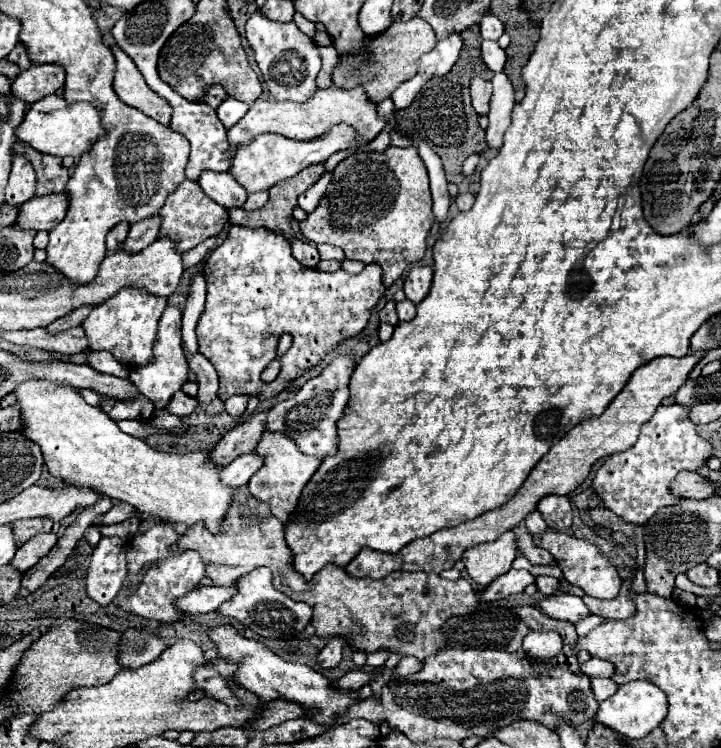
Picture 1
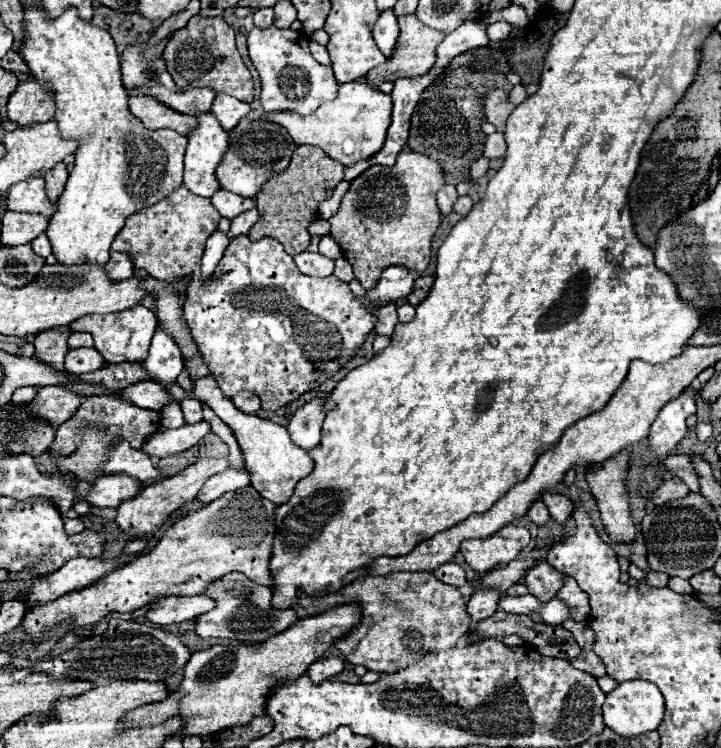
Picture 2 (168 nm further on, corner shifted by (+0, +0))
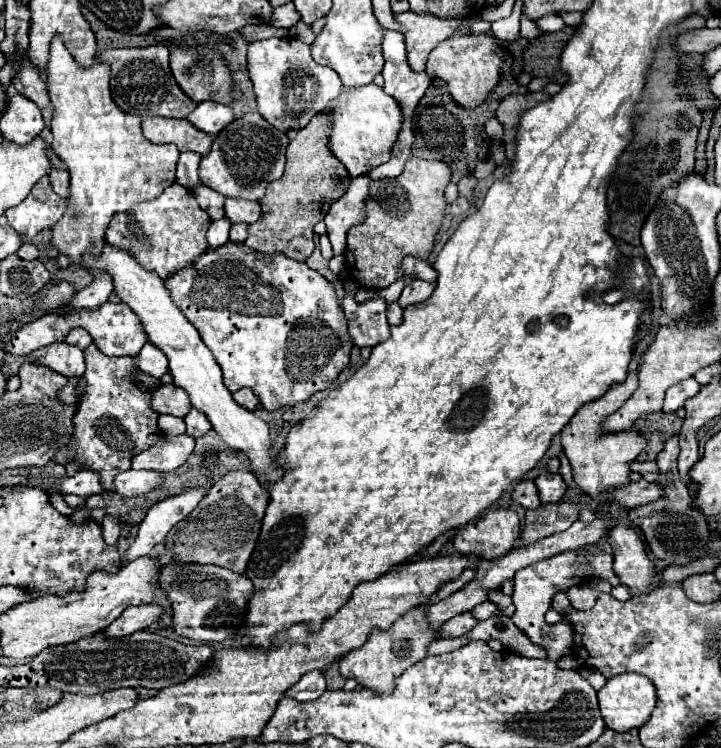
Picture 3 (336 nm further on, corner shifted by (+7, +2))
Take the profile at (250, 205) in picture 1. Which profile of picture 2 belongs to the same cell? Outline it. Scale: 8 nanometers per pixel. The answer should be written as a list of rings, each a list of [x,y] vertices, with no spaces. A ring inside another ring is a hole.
[[[252,208],[252,210],[248,210],[248,212],[242,212],[240,216],[236,216],[236,218],[232,220],[232,228],[230,228],[228,236],[232,238],[232,234],[234,234],[234,236],[248,234],[248,230],[252,228],[252,224],[254,224],[256,220],[258,220],[258,210],[256,210],[256,208]]]

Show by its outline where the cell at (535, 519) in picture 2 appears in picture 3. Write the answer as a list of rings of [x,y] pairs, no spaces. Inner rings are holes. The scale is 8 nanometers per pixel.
[[[521,480],[519,484],[515,484],[511,498],[513,498],[513,502],[521,504],[527,510],[537,510],[537,506],[541,506],[539,492],[537,492],[537,486],[533,480]]]

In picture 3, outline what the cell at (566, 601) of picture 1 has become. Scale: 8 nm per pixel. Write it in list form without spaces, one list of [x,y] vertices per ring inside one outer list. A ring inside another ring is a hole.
[[[481,602],[479,606],[475,606],[473,610],[471,610],[471,616],[477,620],[477,622],[481,622],[481,620],[487,620],[487,618],[491,618],[491,616],[495,616],[495,614],[499,614],[499,610],[497,610],[497,606],[493,606],[493,602]]]

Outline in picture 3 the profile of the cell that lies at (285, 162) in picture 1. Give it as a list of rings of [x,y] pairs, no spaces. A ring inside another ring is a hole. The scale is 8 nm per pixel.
[[[245,114],[241,120],[233,120],[225,130],[221,130],[213,140],[211,154],[201,158],[201,184],[227,198],[261,200],[267,186],[283,176],[287,144],[289,138],[281,130],[273,128],[261,114]]]

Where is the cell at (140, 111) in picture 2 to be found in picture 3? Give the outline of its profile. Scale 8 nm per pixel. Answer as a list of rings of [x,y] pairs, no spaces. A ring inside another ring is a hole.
[[[143,118],[143,134],[155,144],[175,144],[179,152],[197,152],[201,156],[207,156],[213,144],[209,134],[197,130],[187,120]]]

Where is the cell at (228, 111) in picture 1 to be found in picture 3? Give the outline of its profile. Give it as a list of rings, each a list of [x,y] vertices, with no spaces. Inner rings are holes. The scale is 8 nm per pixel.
[[[201,102],[201,104],[197,104],[197,110],[193,110],[187,116],[187,120],[197,130],[217,136],[233,120],[233,112],[229,110],[229,106],[223,106],[217,102]]]

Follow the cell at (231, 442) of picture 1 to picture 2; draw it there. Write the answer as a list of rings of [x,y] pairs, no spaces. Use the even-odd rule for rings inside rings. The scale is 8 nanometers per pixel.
[[[200,458],[196,460],[196,464],[188,466],[186,470],[182,470],[180,474],[156,484],[156,486],[148,486],[144,488],[138,496],[126,500],[124,504],[118,506],[118,516],[116,516],[116,522],[118,526],[124,530],[124,532],[130,532],[132,530],[132,536],[140,536],[140,534],[154,534],[160,530],[160,526],[164,524],[164,520],[176,510],[180,508],[182,504],[188,502],[188,500],[194,500],[196,494],[200,492],[200,488],[204,486],[204,482],[218,474],[218,472],[224,472],[226,468],[230,468],[230,460],[228,458]]]

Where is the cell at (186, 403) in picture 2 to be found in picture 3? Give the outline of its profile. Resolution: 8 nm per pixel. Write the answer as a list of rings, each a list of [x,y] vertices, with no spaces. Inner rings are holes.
[[[191,410],[185,416],[185,424],[187,424],[187,434],[193,438],[201,438],[203,434],[207,434],[211,430],[209,420],[205,418],[205,414],[201,414],[199,410]]]

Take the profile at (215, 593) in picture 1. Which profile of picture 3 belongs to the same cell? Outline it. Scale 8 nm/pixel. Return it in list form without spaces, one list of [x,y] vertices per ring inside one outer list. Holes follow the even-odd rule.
[[[155,604],[129,606],[129,610],[125,610],[125,614],[121,614],[121,618],[117,618],[117,622],[109,624],[103,630],[103,634],[107,638],[123,638],[123,636],[133,634],[137,630],[145,630],[149,624],[159,620],[161,612],[163,612],[161,606],[155,606]]]

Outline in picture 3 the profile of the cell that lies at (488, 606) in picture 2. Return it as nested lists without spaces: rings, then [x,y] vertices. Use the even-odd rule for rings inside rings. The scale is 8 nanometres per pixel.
[[[465,612],[465,614],[459,614],[455,618],[451,618],[449,622],[445,622],[445,626],[441,626],[439,630],[439,638],[457,638],[457,636],[463,636],[467,634],[473,626],[475,626],[475,618]]]

